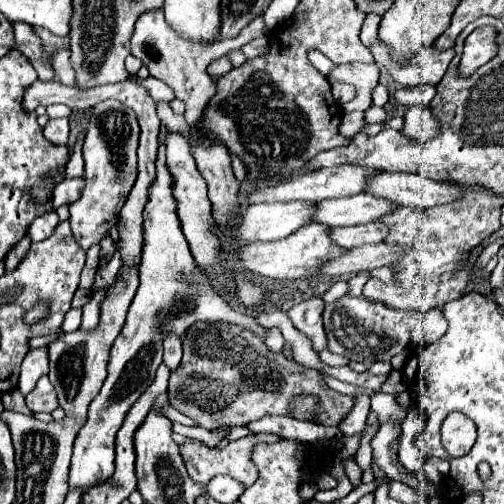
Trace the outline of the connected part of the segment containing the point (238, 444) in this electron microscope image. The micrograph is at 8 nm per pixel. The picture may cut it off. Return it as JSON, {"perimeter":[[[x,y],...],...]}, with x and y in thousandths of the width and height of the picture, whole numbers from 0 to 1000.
{"perimeter":[[[512,859],[464,875],[448,887],[442,887],[442,891],[419,891],[419,887],[411,887],[411,883],[399,879],[399,875],[375,871],[375,875],[367,875],[367,879],[355,883],[355,895],[359,895],[363,915],[367,915],[371,923],[375,923],[375,915],[379,915],[379,923],[387,927],[387,935],[391,935],[391,938],[387,938],[387,954],[391,954],[391,958],[411,962],[427,942],[458,942],[462,950],[478,954],[486,966],[498,966],[512,948],[510,927],[502,915],[498,915],[498,897],[504,883],[512,879],[540,881],[546,879],[546,875],[554,875],[554,871],[558,871],[558,867],[550,867],[550,863],[540,859]]]}

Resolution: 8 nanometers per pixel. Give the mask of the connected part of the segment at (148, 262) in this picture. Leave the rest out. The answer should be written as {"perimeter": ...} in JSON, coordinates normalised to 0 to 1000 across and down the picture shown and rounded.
{"perimeter":[[[323,284],[315,288],[315,312],[312,312],[312,351],[296,375],[296,403],[292,415],[284,415],[284,454],[292,462],[292,486],[284,490],[284,526],[276,526],[276,573],[268,581],[268,593],[260,601],[260,609],[276,609],[264,617],[264,625],[252,633],[240,665],[228,673],[224,688],[220,688],[220,712],[216,712],[216,744],[196,776],[196,784],[181,796],[173,835],[159,851],[145,885],[145,901],[141,907],[141,935],[137,935],[137,962],[141,966],[161,966],[161,970],[177,970],[185,962],[192,962],[196,954],[208,954],[224,942],[224,915],[228,915],[228,863],[236,855],[236,847],[244,843],[244,831],[252,823],[252,815],[260,812],[260,804],[276,792],[276,784],[304,760],[308,752],[308,736],[315,728],[315,720],[323,716],[323,669],[331,661],[351,661],[355,669],[371,657],[371,645],[383,645],[391,637],[446,637],[446,641],[466,641],[466,645],[482,645],[498,657],[510,657],[518,669],[530,665],[530,653],[510,649],[510,641],[498,637],[498,625],[482,625],[462,617],[411,562],[407,546],[391,534],[387,514],[375,498],[375,486],[355,454],[355,431],[347,427],[347,395],[339,383],[339,347],[331,343],[327,331],[327,312],[323,312]]]}

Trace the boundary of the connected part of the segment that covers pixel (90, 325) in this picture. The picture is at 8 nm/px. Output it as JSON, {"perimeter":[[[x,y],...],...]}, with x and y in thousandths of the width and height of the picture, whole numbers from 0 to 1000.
{"perimeter":[[[188,577],[181,597],[165,609],[165,641],[161,641],[161,657],[181,657],[192,649],[196,641],[196,605],[204,597],[208,577]]]}

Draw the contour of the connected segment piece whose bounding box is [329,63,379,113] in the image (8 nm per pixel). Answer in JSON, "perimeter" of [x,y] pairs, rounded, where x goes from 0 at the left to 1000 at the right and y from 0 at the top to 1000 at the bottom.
{"perimeter":[[[688,125],[673,129],[653,141],[653,157],[669,157],[677,165],[704,169],[708,192],[681,208],[681,216],[692,220],[728,220],[736,212],[736,181],[752,161],[752,133],[728,129],[728,125]]]}

